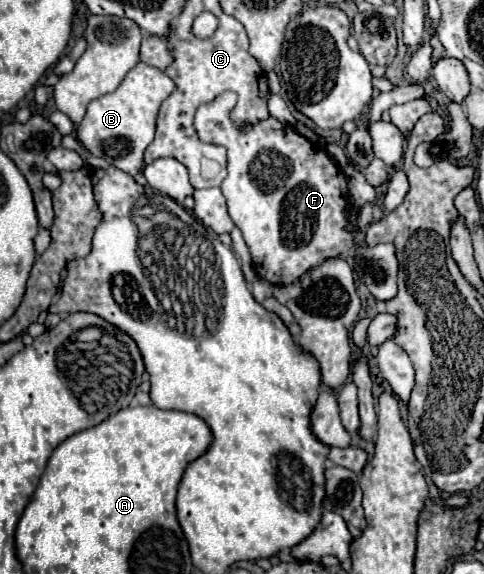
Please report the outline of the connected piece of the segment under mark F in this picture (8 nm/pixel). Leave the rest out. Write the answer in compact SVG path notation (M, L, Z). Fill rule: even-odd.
M225 92L213 104L203 104L195 114L195 130L205 142L227 146L229 174L221 184L221 192L227 198L229 216L241 230L253 260L255 272L267 282L281 286L293 284L309 268L321 264L327 258L345 258L347 248L353 246L355 232L347 232L347 180L337 164L331 162L323 146L301 136L293 126L281 124L275 118L261 120L251 132L239 132L229 120L229 108L233 108L237 96Z

